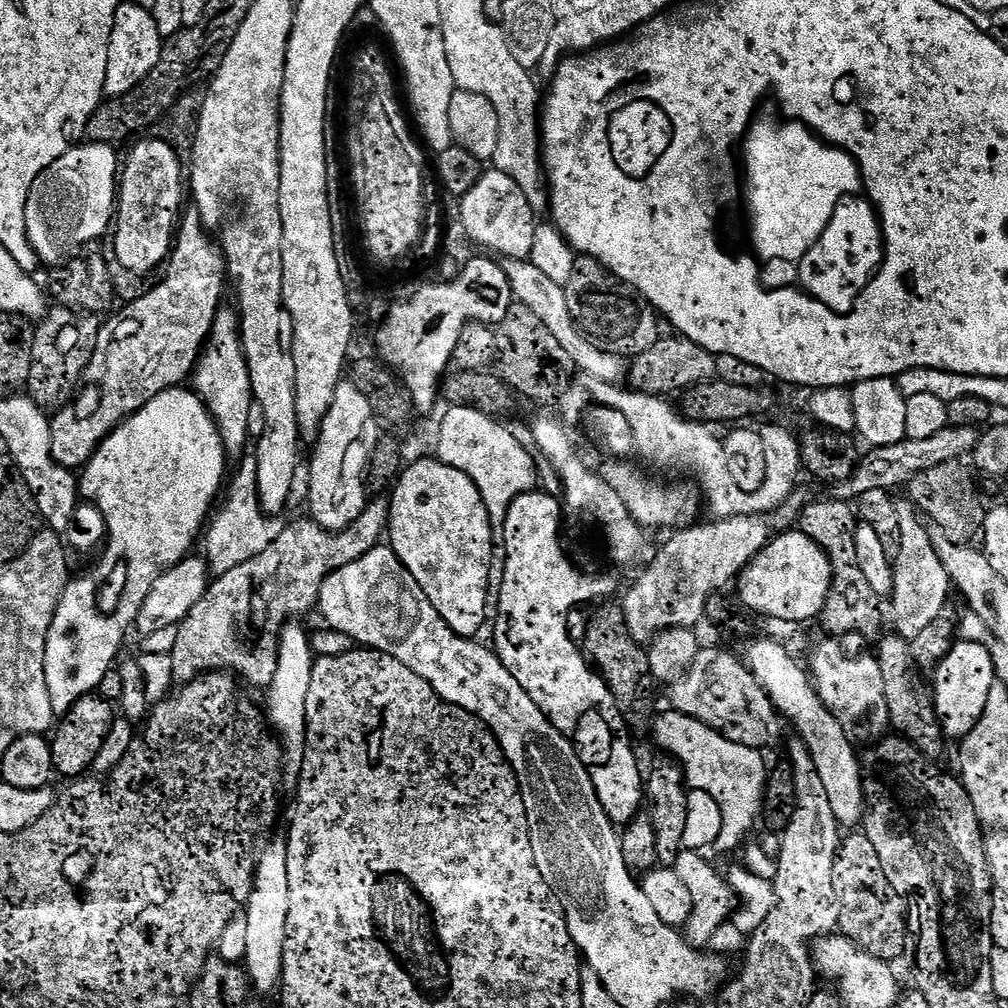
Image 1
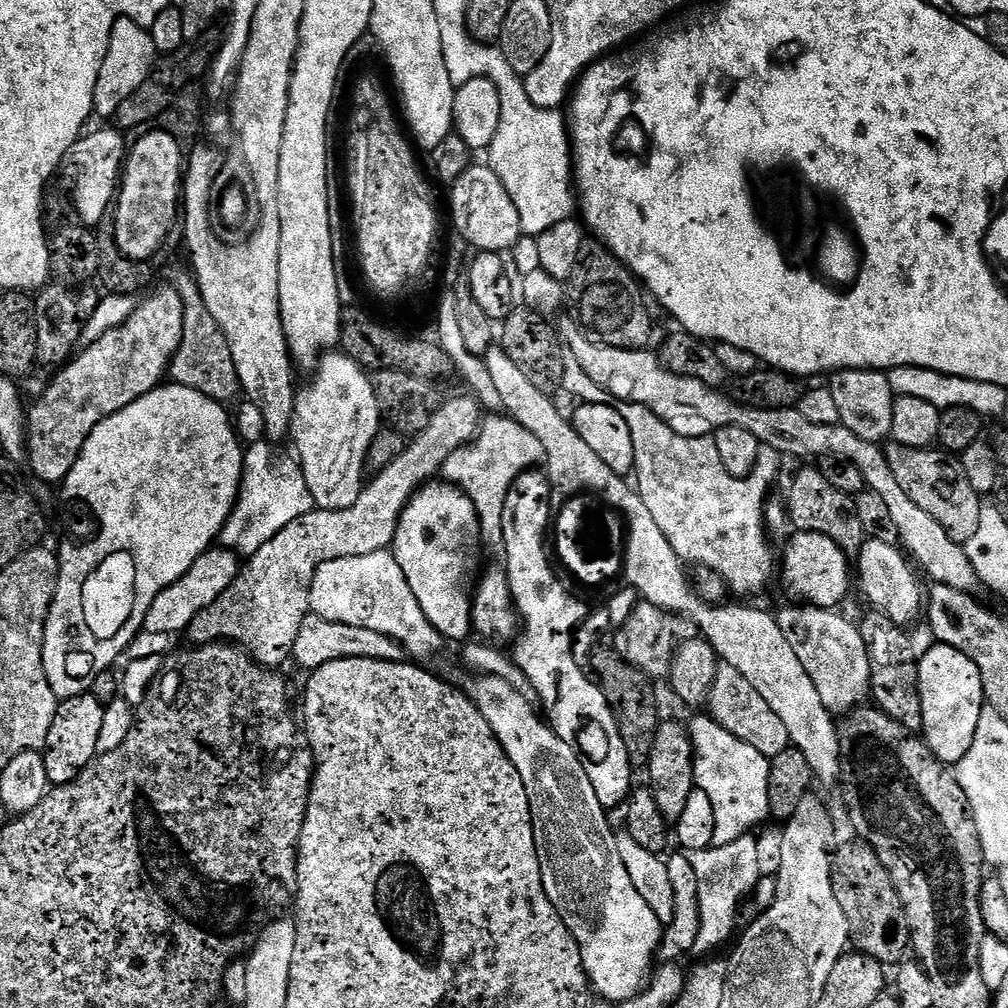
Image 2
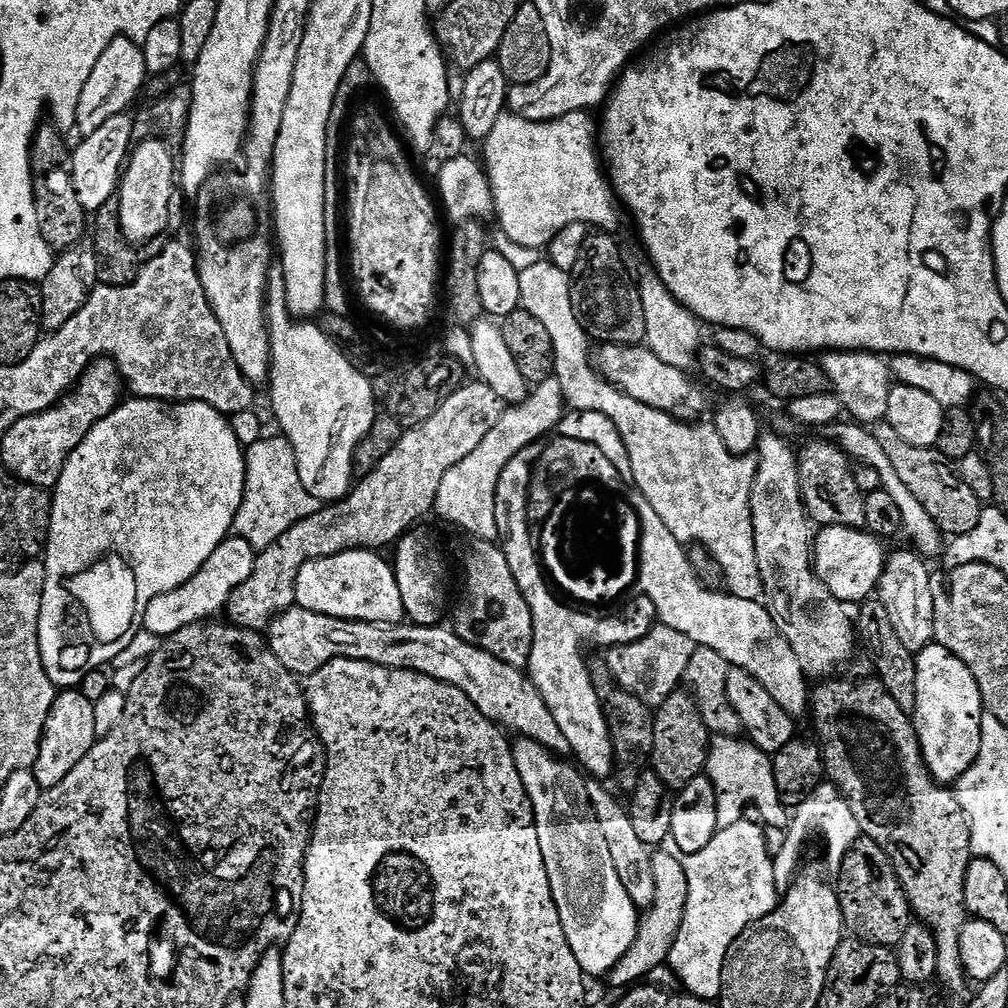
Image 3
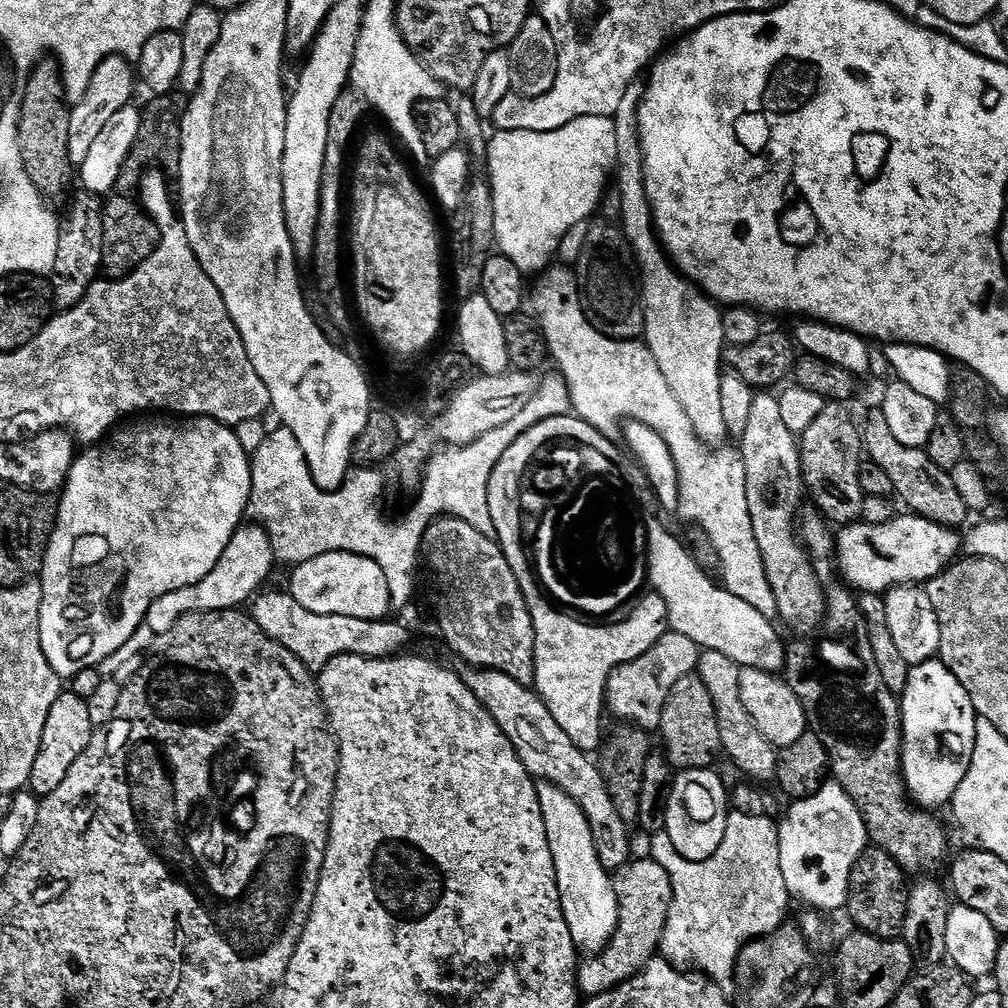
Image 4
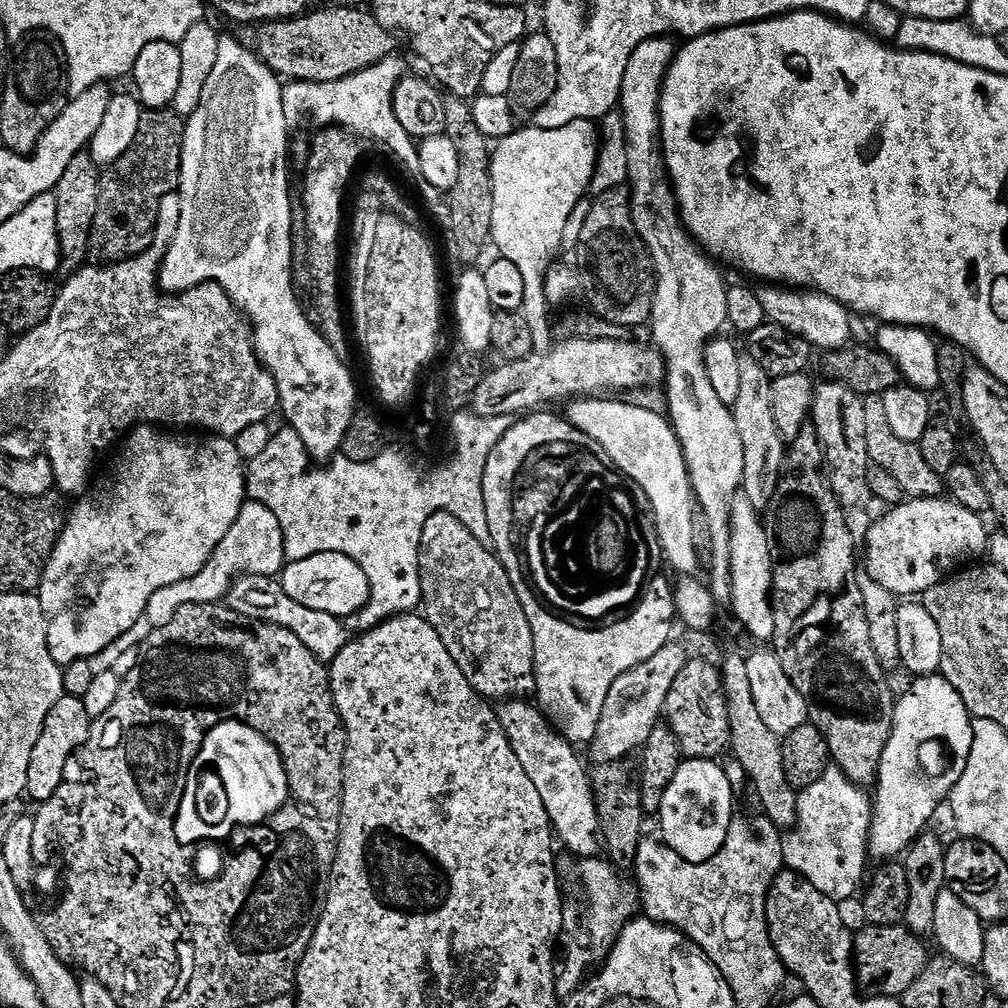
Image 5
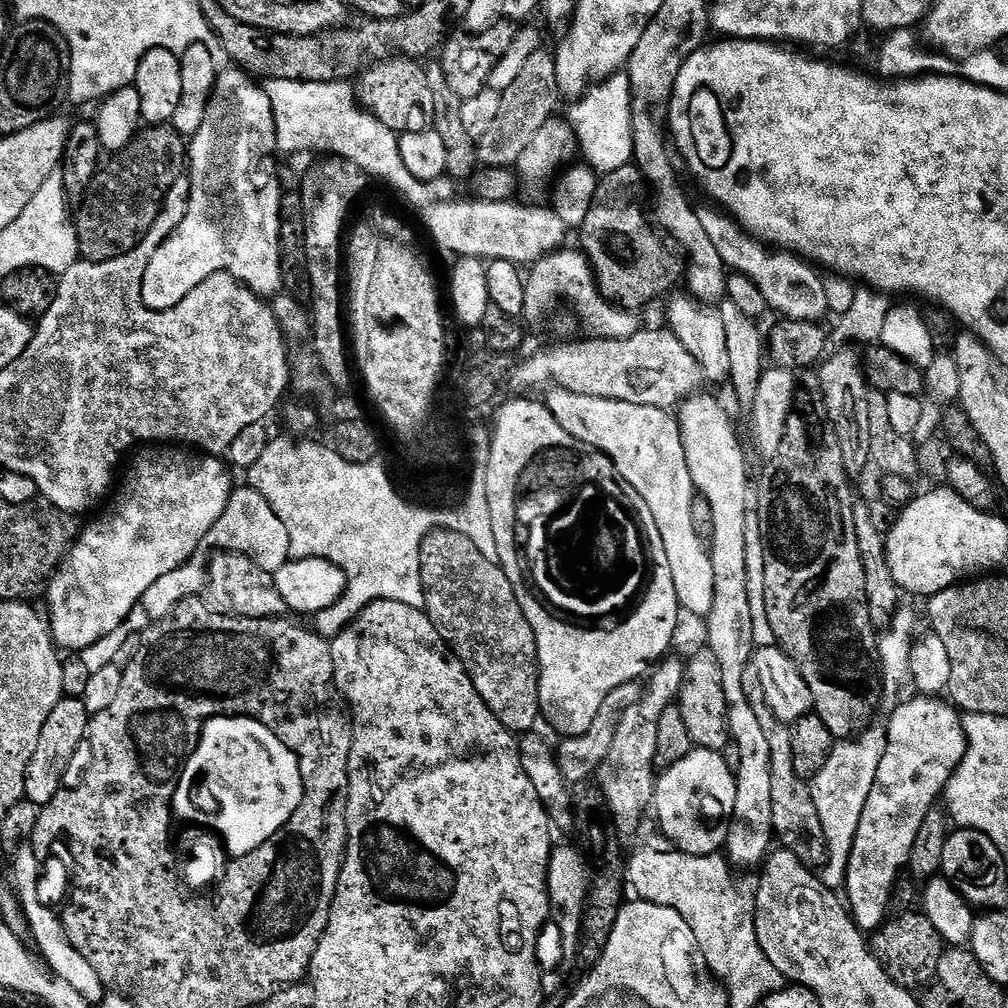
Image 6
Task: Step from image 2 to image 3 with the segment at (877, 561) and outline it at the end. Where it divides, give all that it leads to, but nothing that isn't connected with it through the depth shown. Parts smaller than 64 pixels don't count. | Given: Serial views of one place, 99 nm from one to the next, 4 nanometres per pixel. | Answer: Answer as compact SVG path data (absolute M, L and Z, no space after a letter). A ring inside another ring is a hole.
M913 549L898 550L885 559L883 574L877 584L877 599L890 613L890 622L894 625L895 634L902 641L902 646L912 653L921 652L928 644L935 641L934 626L934 598L932 596L931 569L926 566L927 561Z

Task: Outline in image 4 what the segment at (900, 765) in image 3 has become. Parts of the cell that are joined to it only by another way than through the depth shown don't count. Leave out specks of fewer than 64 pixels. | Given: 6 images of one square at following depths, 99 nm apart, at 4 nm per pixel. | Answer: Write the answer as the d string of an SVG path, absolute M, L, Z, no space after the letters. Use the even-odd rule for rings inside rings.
M840 584L829 587L826 592L828 610L822 621L822 629L828 640L821 642L817 652L812 644L796 644L793 648L791 645L786 656L786 679L794 694L798 694L798 702L802 702L811 731L816 733L822 746L826 746L835 783L840 784L858 806L869 841L883 852L889 852L905 873L924 874L927 868L936 868L944 859L949 859L948 832L940 825L936 817L939 815L917 806L908 795L904 774L900 770L900 747L904 745L900 702L897 693L891 692L886 682L882 682L882 674L878 674L878 662L874 662L874 650L868 637L868 623L853 589Z

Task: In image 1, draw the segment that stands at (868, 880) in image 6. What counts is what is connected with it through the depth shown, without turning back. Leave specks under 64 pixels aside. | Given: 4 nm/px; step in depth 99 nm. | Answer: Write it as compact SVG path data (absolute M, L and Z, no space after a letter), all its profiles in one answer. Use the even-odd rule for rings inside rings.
M960 640L955 643L947 656L939 657L936 668L936 692L934 703L936 717L940 719L940 728L945 737L963 741L974 730L986 710L990 690L998 683L991 656L984 645Z

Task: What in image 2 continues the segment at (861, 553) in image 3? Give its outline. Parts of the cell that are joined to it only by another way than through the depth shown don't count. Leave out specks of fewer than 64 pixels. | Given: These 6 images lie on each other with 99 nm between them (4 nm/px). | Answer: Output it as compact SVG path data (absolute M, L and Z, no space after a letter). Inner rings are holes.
M793 531L791 535L784 548L784 584L789 594L813 608L839 609L848 596L848 587L854 584L853 569L848 569L850 557L826 534Z

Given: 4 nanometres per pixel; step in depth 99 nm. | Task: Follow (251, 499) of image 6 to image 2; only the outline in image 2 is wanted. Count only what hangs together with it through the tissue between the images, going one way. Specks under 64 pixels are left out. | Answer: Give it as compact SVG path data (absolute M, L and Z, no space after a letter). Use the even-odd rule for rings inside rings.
M223 546L209 548L201 554L198 562L194 562L194 566L190 566L186 574L182 574L182 578L178 578L178 582L174 582L154 598L144 619L143 631L154 634L183 633L192 625L199 612L206 610L210 602L214 602L230 587L241 567L241 561L235 552L229 552Z

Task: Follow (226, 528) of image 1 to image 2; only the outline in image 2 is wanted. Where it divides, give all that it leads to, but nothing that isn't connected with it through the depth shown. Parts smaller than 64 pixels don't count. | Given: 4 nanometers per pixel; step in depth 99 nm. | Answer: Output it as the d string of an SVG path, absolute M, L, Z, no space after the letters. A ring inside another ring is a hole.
M252 442L247 445L244 454L244 474L240 478L240 494L236 497L236 506L218 537L223 547L229 552L235 552L240 558L253 556L263 544L274 538L274 534L283 530L289 522L288 504L298 503L300 492L302 496L301 477L288 476L283 480L276 469L272 450L273 445L268 442Z

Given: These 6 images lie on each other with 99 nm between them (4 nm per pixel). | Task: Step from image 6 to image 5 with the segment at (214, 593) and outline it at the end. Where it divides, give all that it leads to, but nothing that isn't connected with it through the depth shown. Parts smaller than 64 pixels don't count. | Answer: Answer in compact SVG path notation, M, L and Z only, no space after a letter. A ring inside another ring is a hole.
M271 576L239 577L233 583L232 589L226 594L226 604L227 607L233 608L238 614L242 614L246 618L261 620L274 626L282 626L282 630L290 630L290 634L298 637L302 646L306 646L306 650L310 650L310 654L314 654L319 660L325 662L331 662L347 646L350 639L348 625L341 617L322 614L322 610L310 610L310 606L301 606L298 602L294 602L294 598L290 598L290 594L286 594L286 590L281 586L279 579Z

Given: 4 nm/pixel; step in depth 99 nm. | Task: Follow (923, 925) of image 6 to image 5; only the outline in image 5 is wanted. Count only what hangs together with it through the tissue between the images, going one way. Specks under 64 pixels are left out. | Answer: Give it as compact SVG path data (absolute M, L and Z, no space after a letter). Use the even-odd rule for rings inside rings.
M864 926L859 933L855 933L852 941L852 954L856 970L856 982L861 993L868 996L903 997L910 986L926 970L930 953L921 937L908 931L907 927L894 926Z

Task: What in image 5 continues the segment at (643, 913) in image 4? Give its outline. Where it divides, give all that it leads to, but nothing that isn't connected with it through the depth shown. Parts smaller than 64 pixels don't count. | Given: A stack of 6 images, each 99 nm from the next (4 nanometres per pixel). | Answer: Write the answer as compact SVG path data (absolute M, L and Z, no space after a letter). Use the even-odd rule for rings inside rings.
M584 858L579 861L580 880L584 883L584 892L588 895L586 930L589 942L584 942L584 916L572 909L565 911L564 931L561 943L566 946L566 954L556 973L555 992L561 1001L566 1002L585 983L588 973L586 968L603 965L612 952L622 930L641 911L642 895L639 887L631 879L620 880L621 873L613 868L604 858Z

